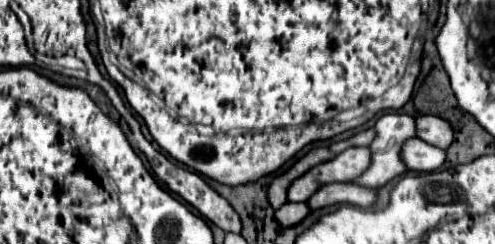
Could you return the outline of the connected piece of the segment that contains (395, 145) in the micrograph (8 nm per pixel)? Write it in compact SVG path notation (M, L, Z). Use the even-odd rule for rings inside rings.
M385 113L375 121L375 139L371 141L371 163L353 183L369 189L379 189L393 177L407 171L399 159L399 149L405 139L415 137L415 119L403 113Z

